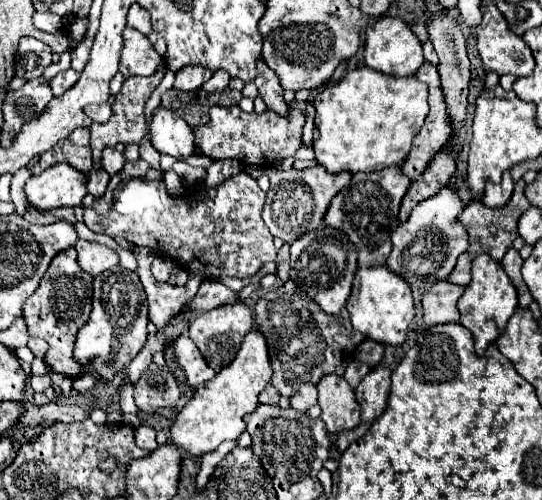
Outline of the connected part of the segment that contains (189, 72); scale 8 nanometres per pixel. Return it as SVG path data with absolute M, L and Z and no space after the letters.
M186 65L184 69L180 69L176 73L176 81L174 81L174 89L180 91L190 91L190 89L198 89L202 83L206 83L212 77L212 71L208 67L202 65Z

